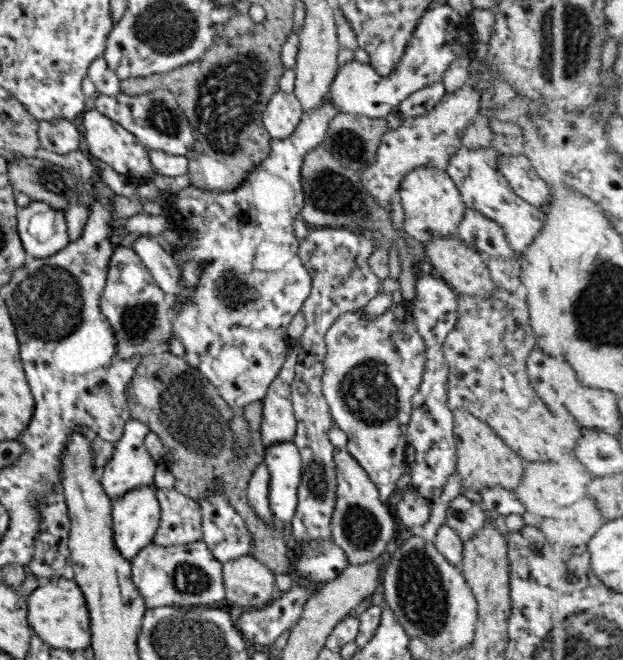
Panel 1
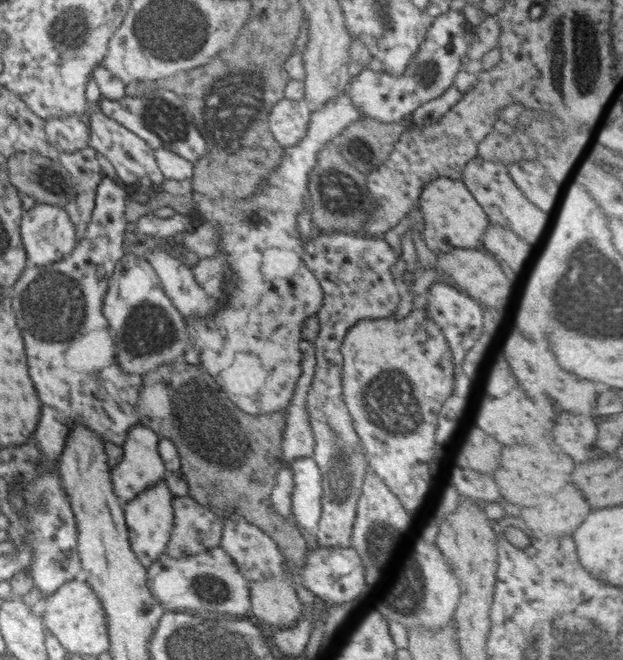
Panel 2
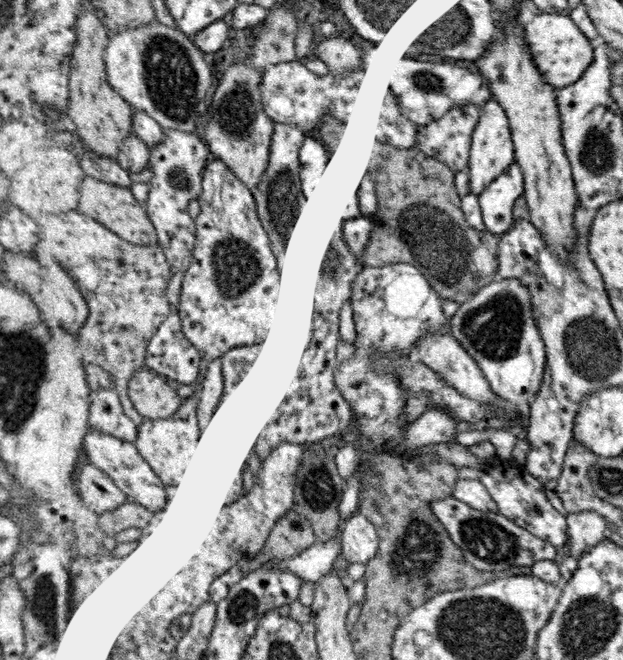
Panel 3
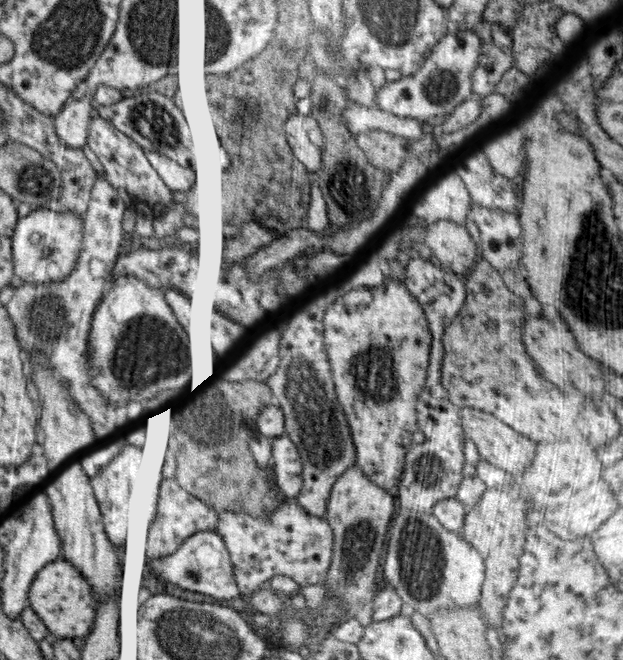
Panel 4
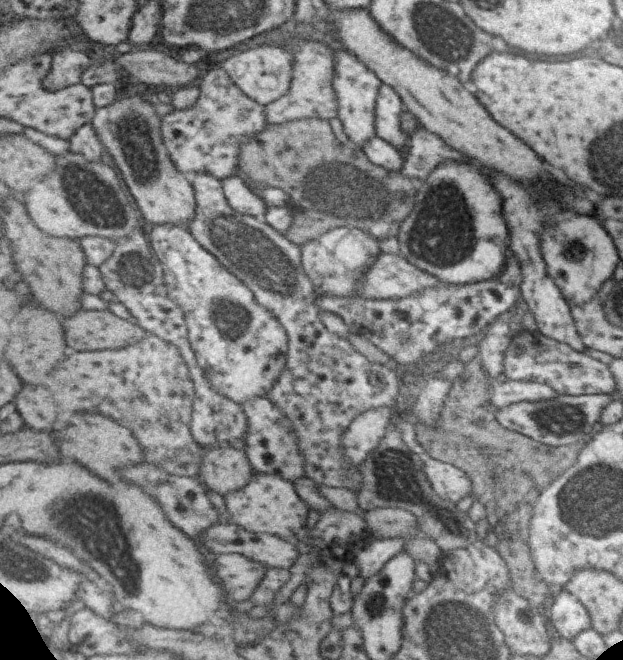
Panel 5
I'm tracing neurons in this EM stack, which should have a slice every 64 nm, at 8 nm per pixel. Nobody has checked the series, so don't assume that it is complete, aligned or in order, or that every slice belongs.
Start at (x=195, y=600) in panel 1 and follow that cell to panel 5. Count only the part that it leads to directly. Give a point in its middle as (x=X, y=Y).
(x=263, y=73)

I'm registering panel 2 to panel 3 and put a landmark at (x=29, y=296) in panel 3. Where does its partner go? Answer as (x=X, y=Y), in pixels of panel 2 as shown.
(x=564, y=364)

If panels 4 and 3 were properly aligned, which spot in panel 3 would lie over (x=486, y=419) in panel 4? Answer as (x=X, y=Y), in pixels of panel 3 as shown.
(x=129, y=233)

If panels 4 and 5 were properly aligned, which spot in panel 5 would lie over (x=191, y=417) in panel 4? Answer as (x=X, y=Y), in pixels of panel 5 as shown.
(x=344, y=179)

